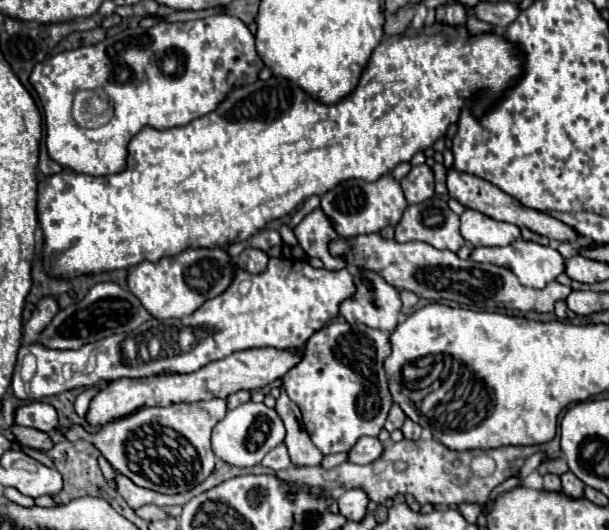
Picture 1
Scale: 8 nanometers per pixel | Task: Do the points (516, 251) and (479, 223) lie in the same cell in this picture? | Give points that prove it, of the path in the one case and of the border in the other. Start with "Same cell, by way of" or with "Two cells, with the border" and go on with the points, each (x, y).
Two cells, with the border (472, 248), (503, 247), (504, 245), (511, 244), (511, 242), (515, 242), (515, 240), (519, 240), (519, 238), (521, 237)

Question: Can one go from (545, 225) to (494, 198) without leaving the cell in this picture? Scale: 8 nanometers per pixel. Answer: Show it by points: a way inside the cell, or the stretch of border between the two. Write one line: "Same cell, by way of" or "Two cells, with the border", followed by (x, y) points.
Same cell, by way of (520, 212)

